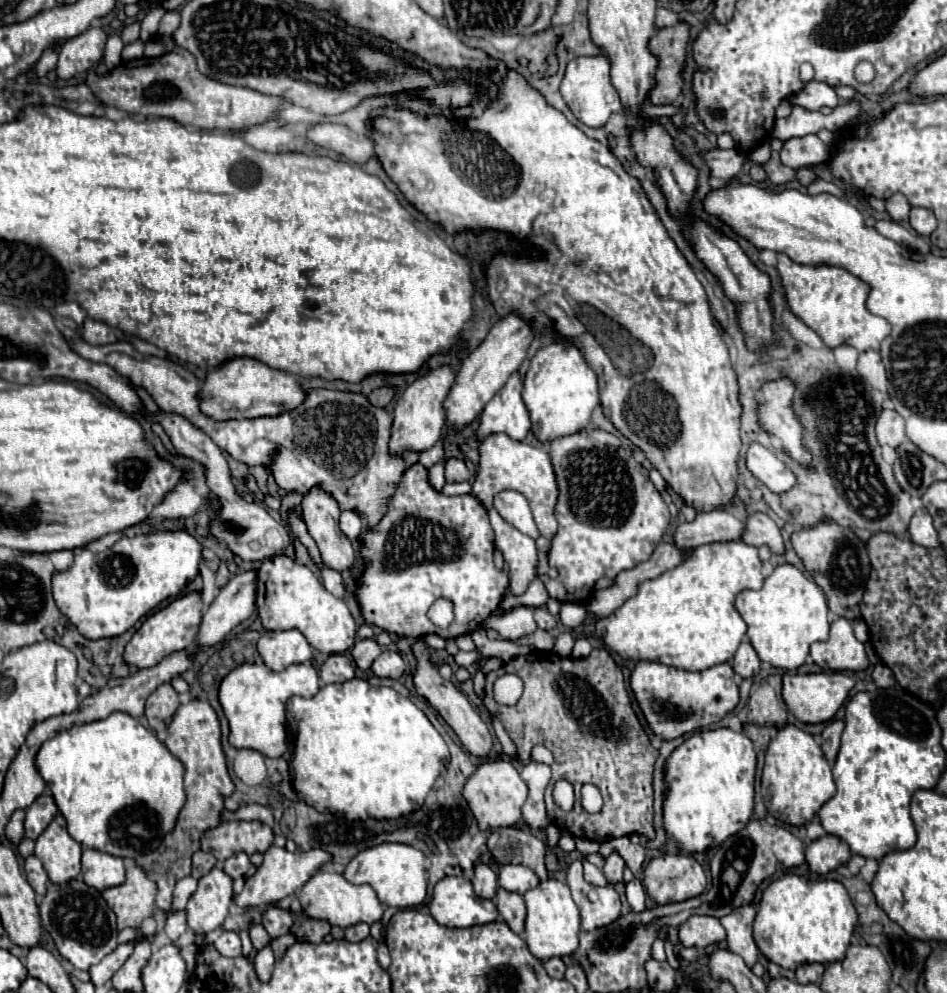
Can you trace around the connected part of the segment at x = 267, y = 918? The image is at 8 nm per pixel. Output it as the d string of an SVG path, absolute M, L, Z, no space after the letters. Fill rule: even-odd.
M268 907L264 911L264 929L268 931L270 937L280 937L290 933L290 927L294 925L294 915L292 911Z

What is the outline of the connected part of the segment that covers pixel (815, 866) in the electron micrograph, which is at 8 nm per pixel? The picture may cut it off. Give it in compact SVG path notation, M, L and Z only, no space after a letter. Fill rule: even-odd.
M824 835L806 847L806 863L812 873L826 875L848 863L850 847L834 835Z

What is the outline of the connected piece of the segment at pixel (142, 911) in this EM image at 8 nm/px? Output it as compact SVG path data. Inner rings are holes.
M130 863L126 869L126 881L118 887L102 891L108 907L114 909L118 917L118 929L138 927L142 919L154 913L154 899L158 887L136 863Z

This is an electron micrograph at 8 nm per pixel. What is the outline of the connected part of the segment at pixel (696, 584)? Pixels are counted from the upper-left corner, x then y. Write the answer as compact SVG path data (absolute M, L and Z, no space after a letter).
M738 541L738 543L708 543L706 547L696 547L696 549L690 549L686 551L686 557L684 561L670 569L670 571L664 571L660 577L656 579L648 579L644 581L640 587L638 587L638 593L634 597L630 597L620 609L616 609L612 615L604 617L604 619L598 619L596 621L596 633L602 633L602 639L604 643L616 651L620 657L624 659L634 659L634 661L658 661L658 663L664 663L664 665L672 665L672 667L678 667L678 669L684 669L684 671L704 671L708 667L714 667L718 663L726 663L734 657L734 651L738 649L742 637L746 635L746 623L744 619L740 617L740 613L736 611L734 607L734 599L740 591L744 589L760 589L764 583L764 577L762 577L762 563L760 563L760 557L758 557L758 549L756 547L750 547L746 545L744 541Z

